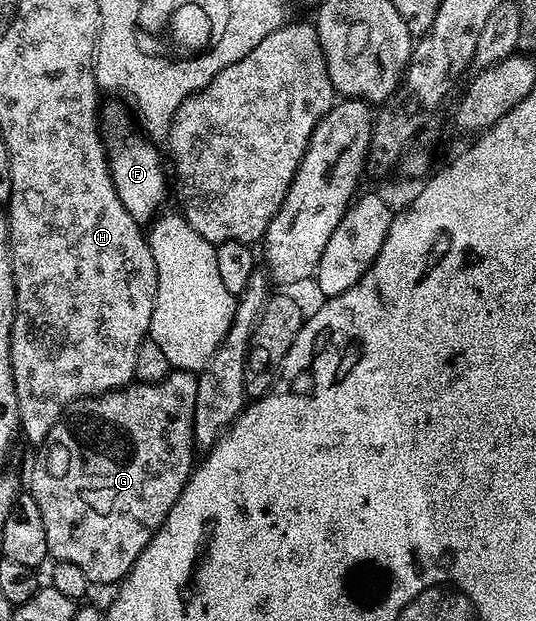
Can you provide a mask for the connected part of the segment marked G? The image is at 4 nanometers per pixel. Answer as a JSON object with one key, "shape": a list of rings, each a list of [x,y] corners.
{"shape":[[[172,369],[171,372],[157,383],[143,383],[136,381],[129,386],[122,386],[119,390],[110,390],[108,394],[98,394],[96,398],[80,398],[78,402],[67,407],[62,418],[49,432],[43,442],[35,463],[31,466],[31,487],[29,493],[33,500],[37,500],[37,508],[41,508],[41,521],[45,524],[45,544],[47,553],[55,562],[77,564],[81,572],[85,572],[88,583],[99,586],[111,586],[123,581],[127,573],[133,568],[137,556],[149,544],[149,540],[161,528],[161,524],[169,516],[173,504],[181,496],[185,484],[191,479],[191,471],[197,462],[197,447],[193,432],[193,416],[197,408],[198,377],[190,370]]]}

